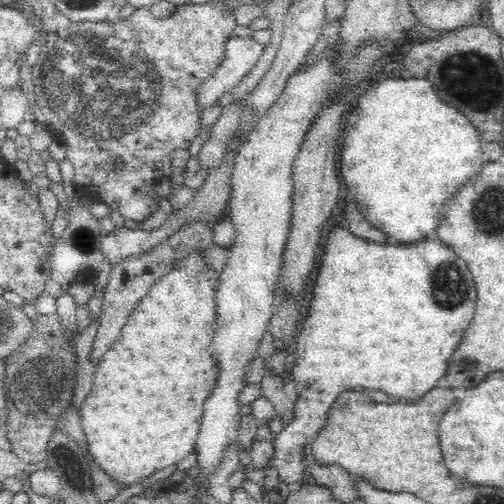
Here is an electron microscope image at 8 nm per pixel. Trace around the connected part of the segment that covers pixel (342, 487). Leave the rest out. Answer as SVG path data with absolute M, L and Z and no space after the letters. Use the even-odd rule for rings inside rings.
M306 450L301 452L301 463L308 471L308 474L316 480L318 485L331 488L334 497L351 502L355 496L353 496L353 492L348 486L350 475L340 465L319 463L314 458L314 455L308 458Z

